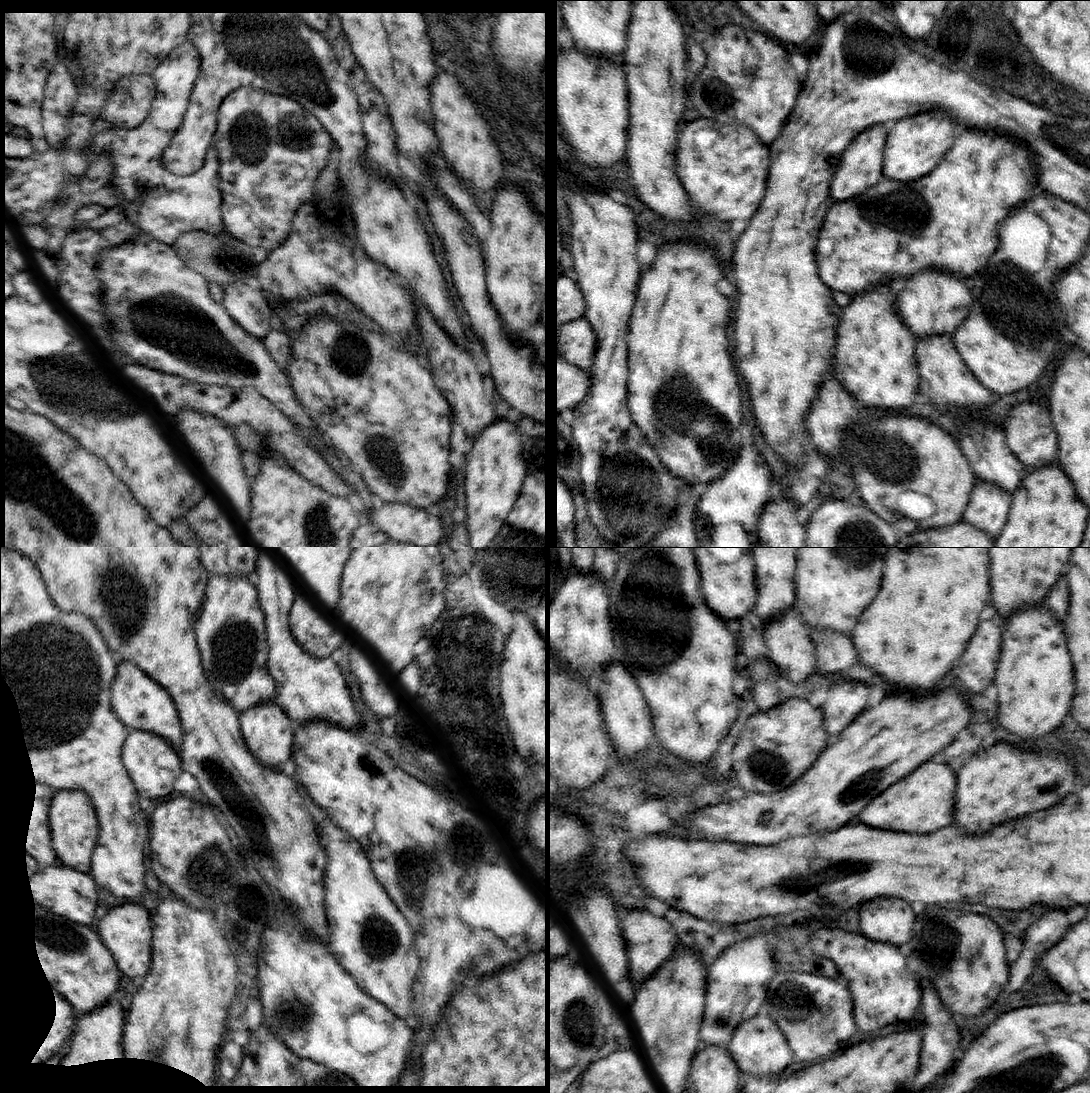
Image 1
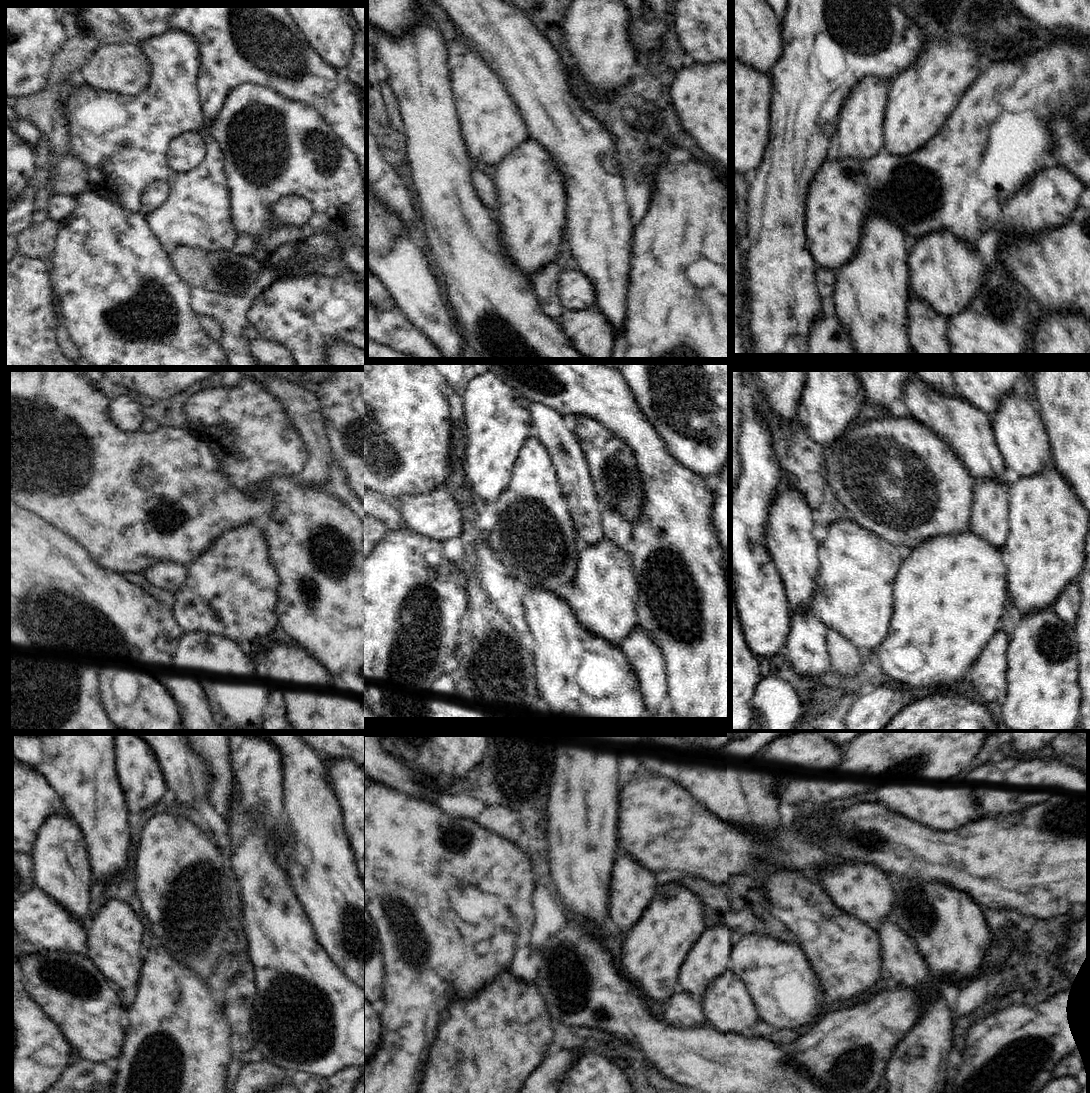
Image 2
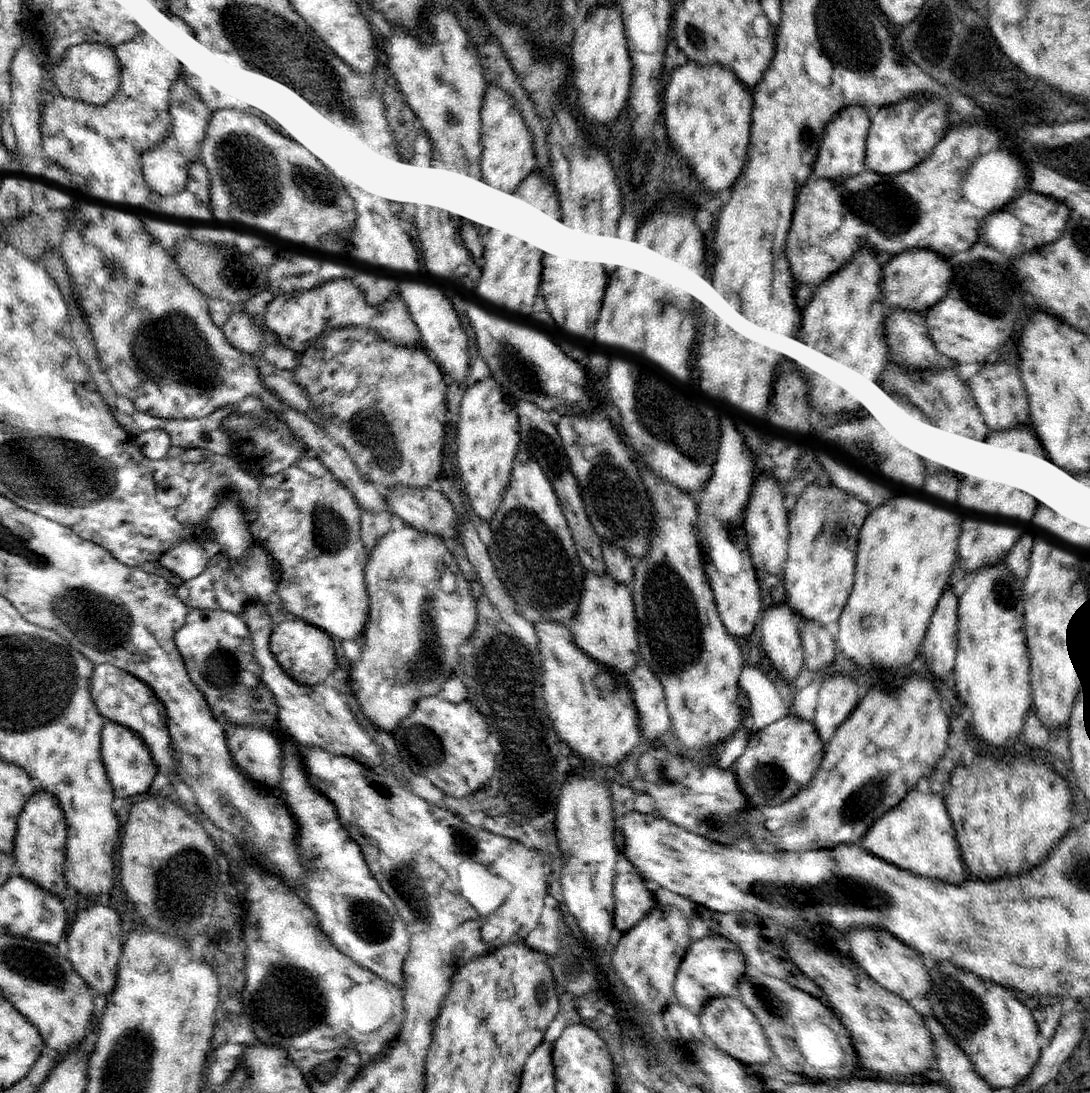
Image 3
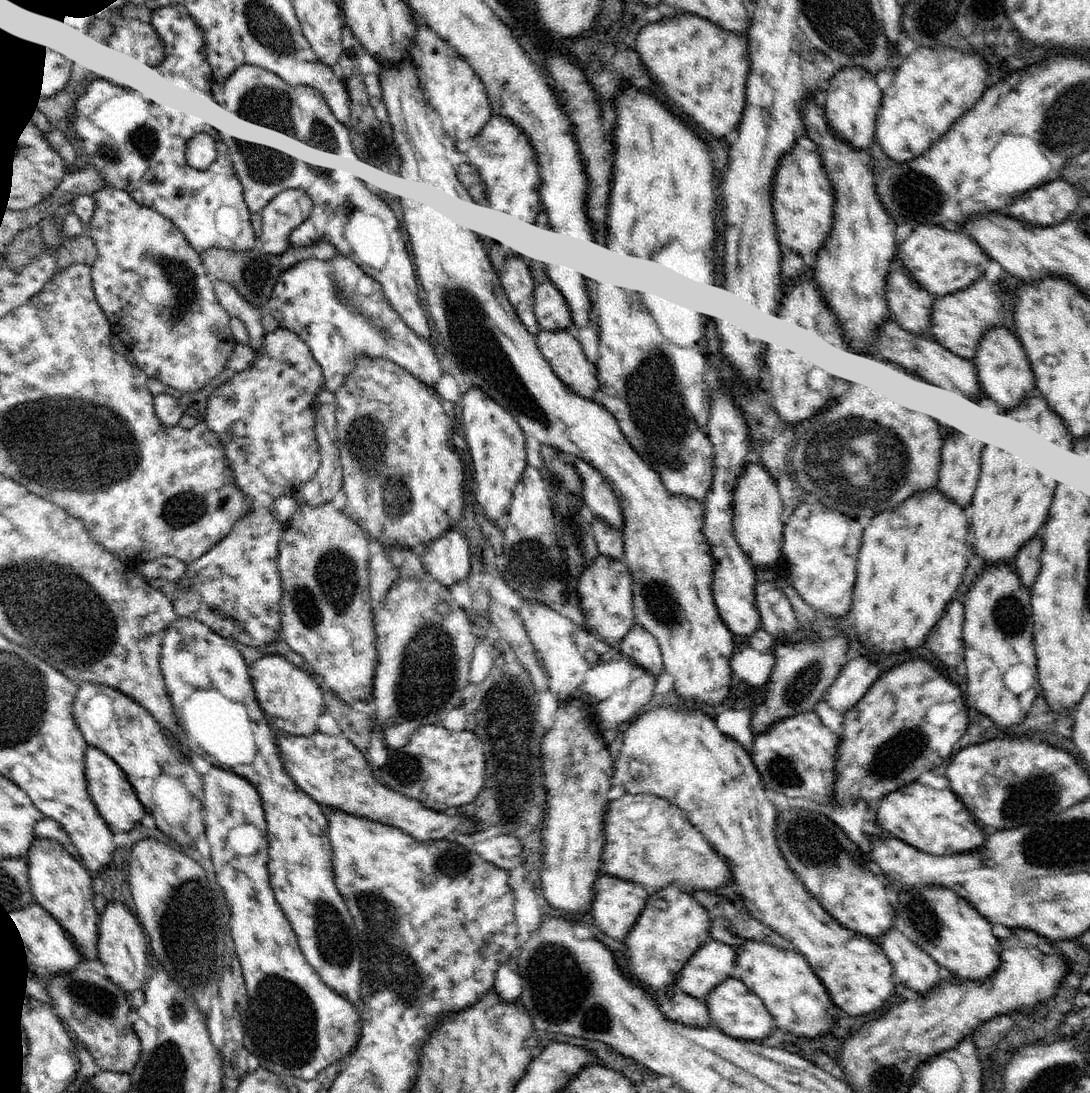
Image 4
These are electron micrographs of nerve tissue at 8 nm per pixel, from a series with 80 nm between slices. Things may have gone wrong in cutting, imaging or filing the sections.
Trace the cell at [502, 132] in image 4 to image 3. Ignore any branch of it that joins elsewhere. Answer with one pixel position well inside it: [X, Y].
[508, 288]

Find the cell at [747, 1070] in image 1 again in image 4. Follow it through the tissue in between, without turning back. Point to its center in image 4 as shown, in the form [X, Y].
[738, 1011]

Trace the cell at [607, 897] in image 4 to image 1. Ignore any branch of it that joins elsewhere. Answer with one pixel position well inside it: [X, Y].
[653, 943]

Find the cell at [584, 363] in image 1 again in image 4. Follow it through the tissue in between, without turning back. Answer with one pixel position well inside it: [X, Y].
[564, 356]

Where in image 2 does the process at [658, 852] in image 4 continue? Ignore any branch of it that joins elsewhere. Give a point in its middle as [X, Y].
[1073, 847]

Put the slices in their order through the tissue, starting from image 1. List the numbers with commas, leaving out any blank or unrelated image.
1, 3, 2, 4

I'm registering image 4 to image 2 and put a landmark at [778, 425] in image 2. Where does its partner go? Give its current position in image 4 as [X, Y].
[748, 430]

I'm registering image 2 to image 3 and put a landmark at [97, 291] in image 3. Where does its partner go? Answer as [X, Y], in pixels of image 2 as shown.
[84, 272]

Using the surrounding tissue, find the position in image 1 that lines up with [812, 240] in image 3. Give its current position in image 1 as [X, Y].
[840, 249]

